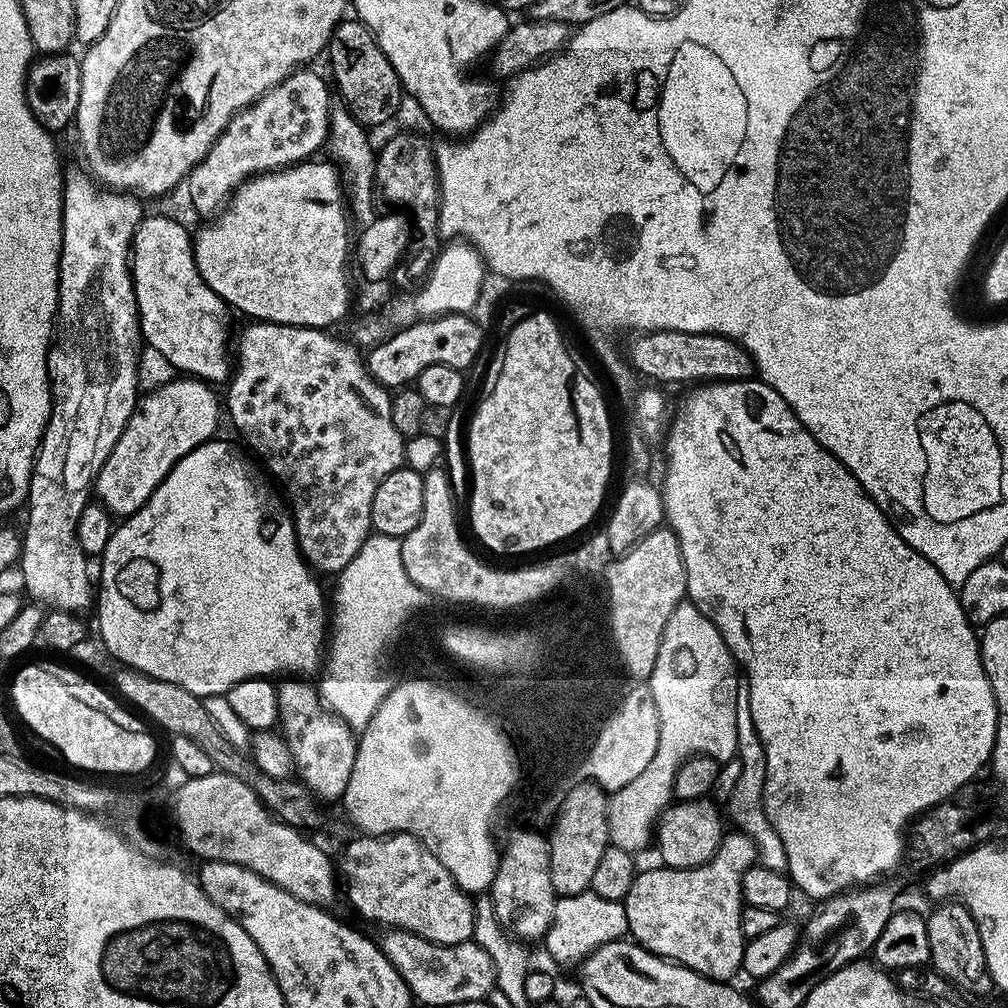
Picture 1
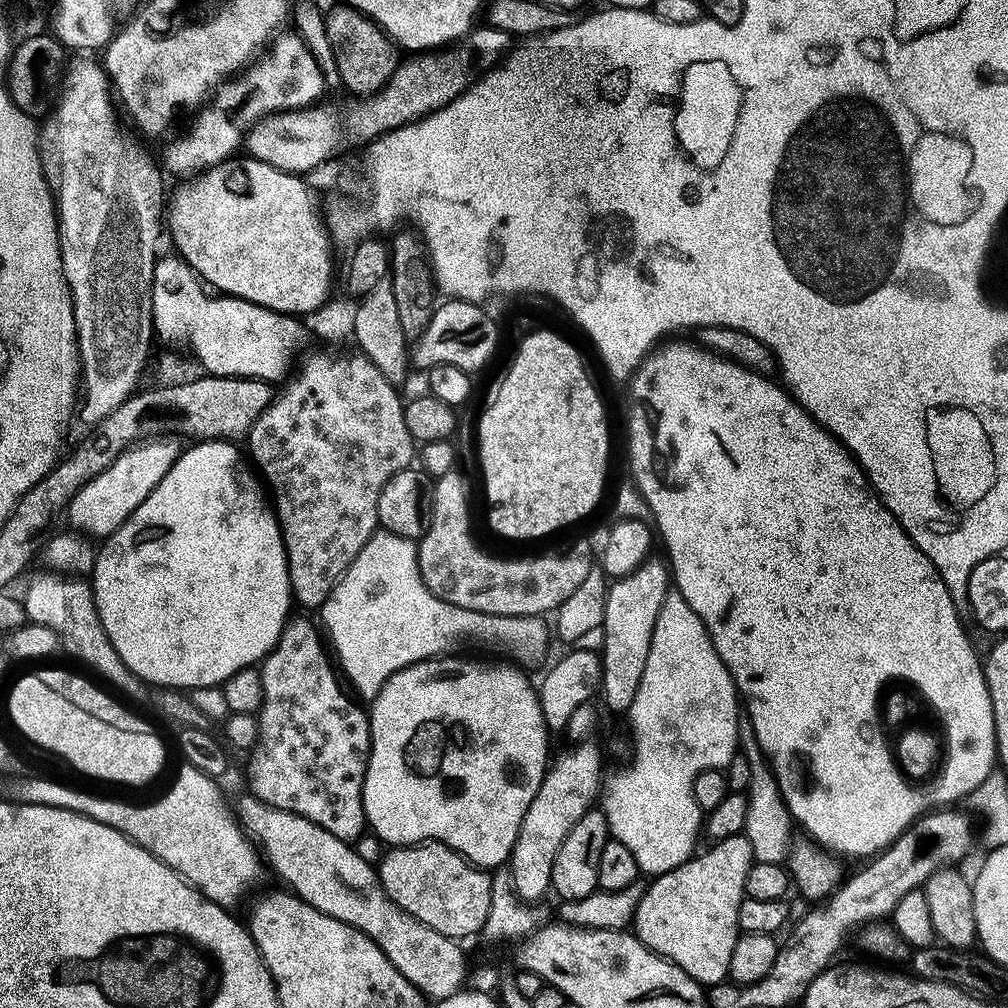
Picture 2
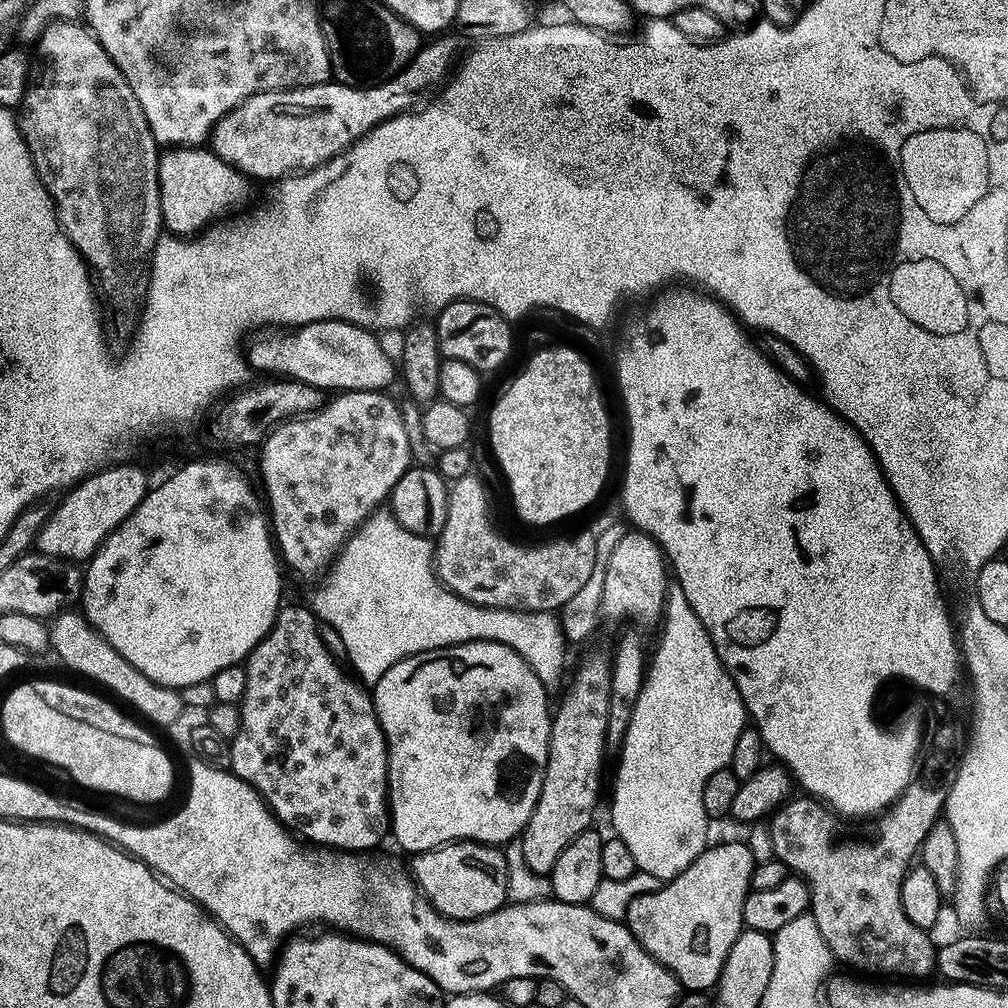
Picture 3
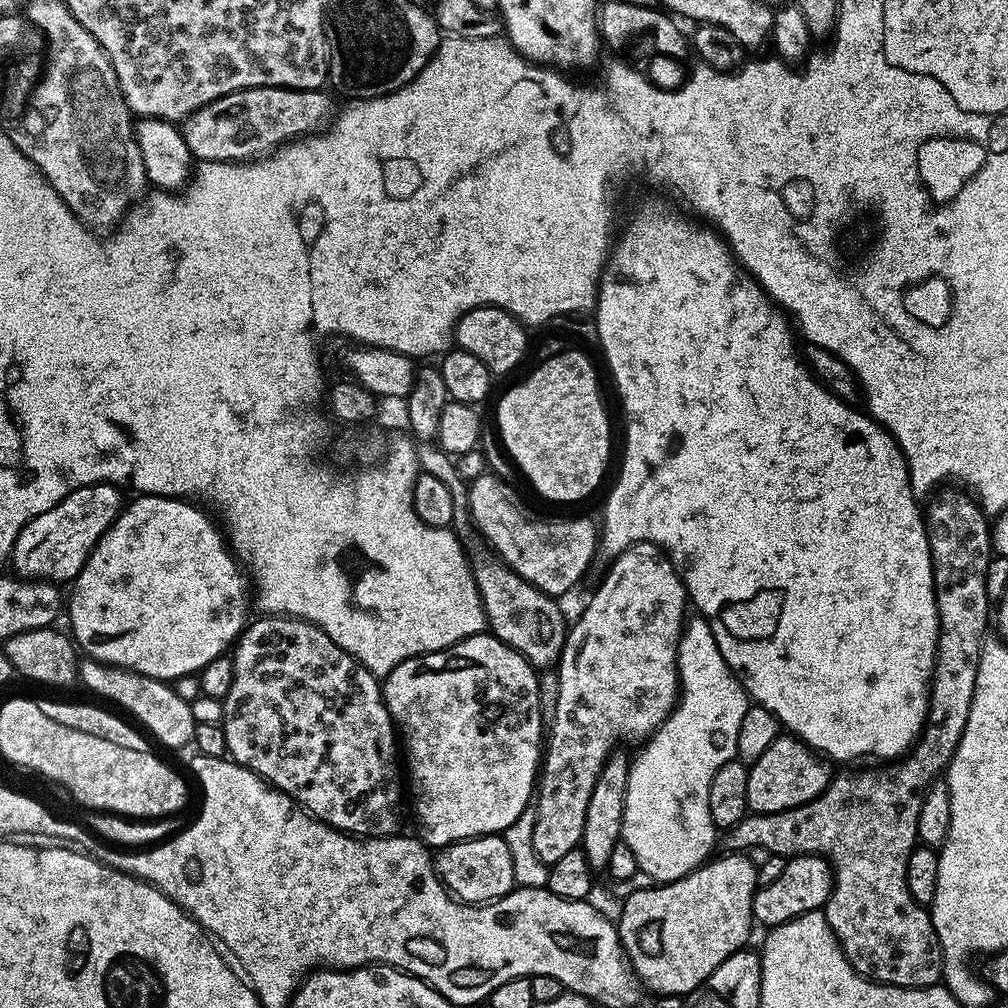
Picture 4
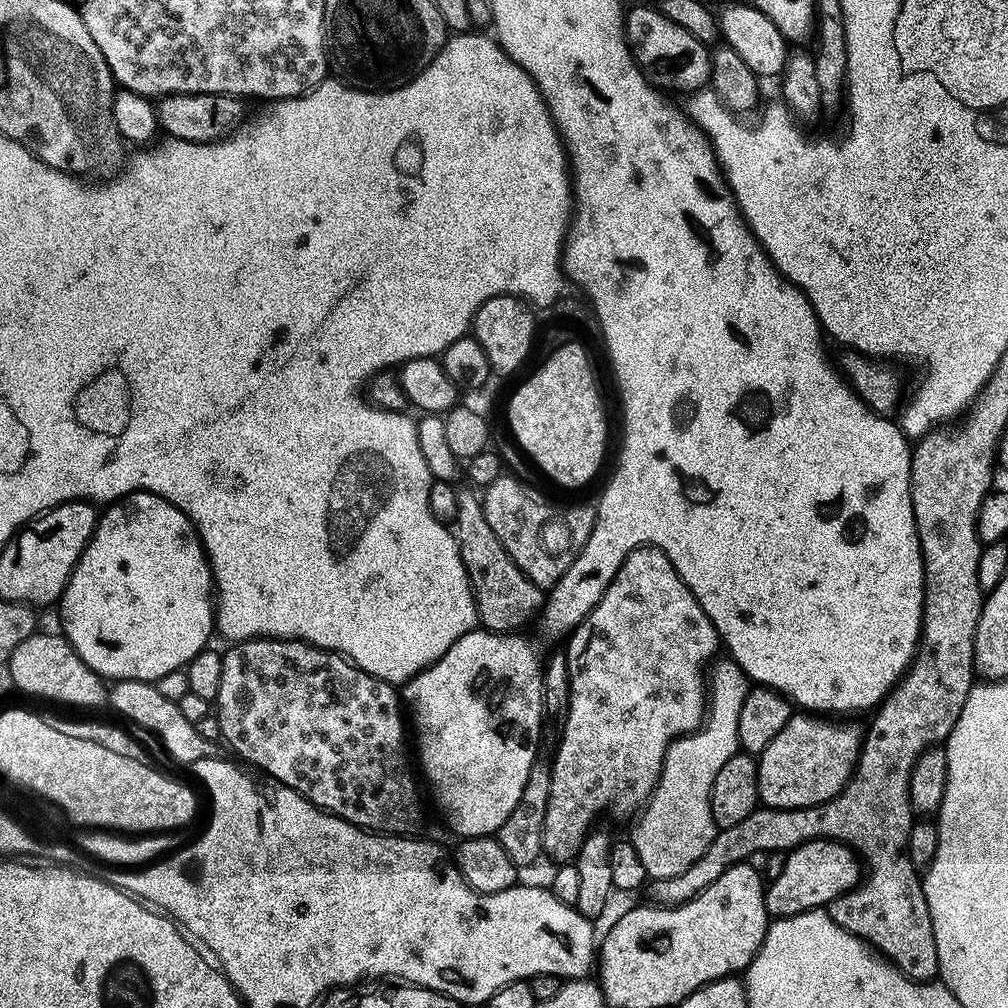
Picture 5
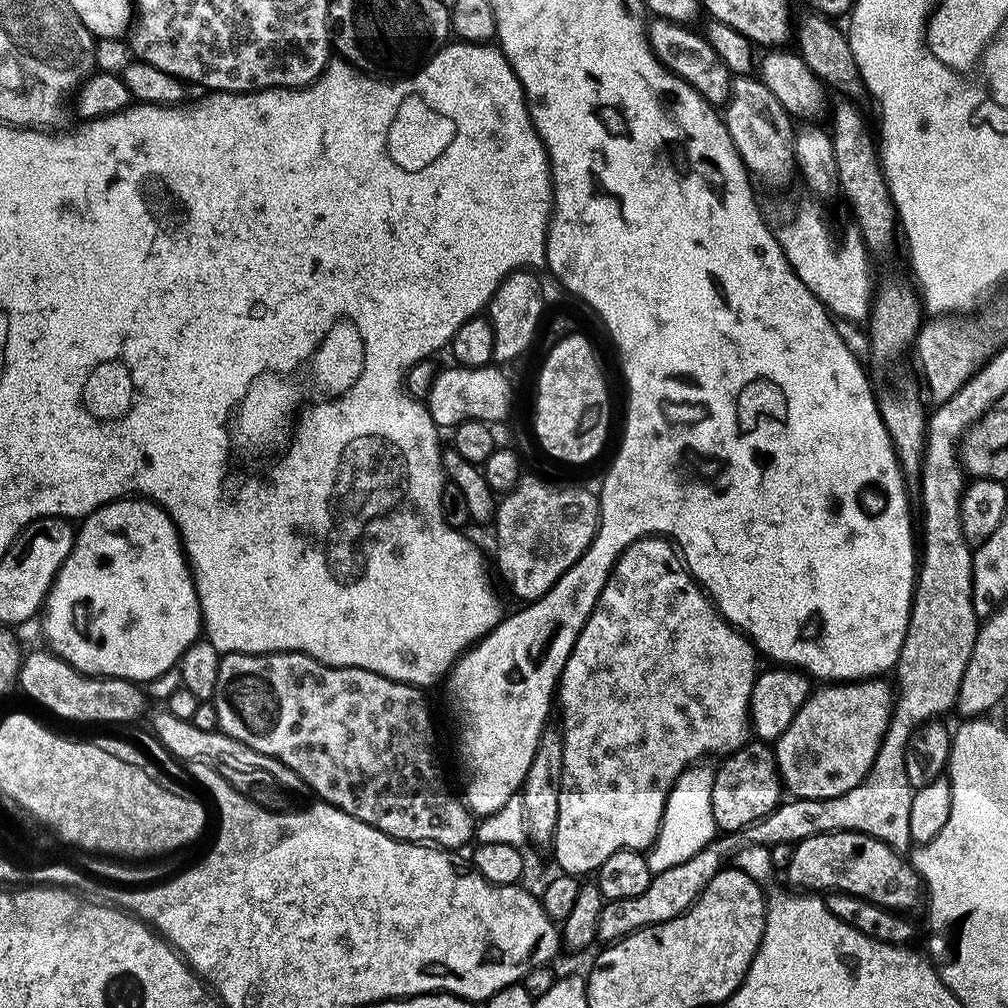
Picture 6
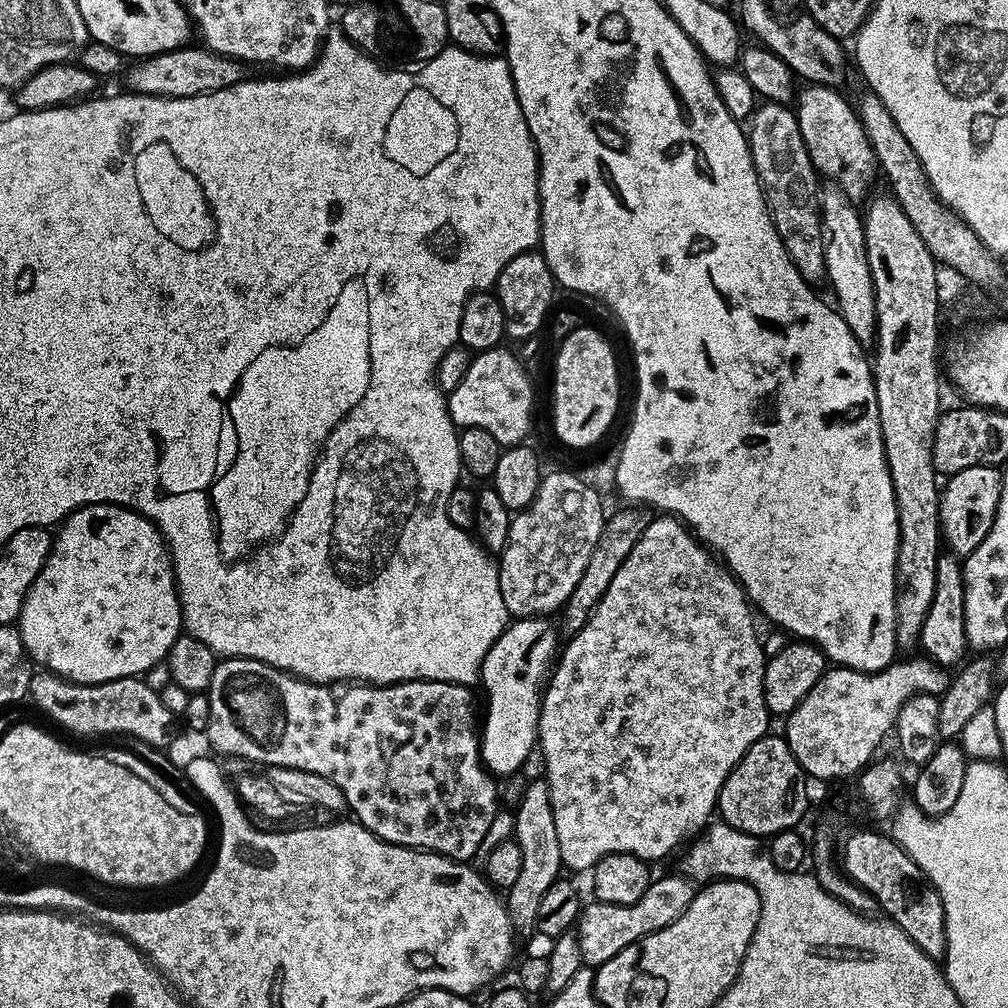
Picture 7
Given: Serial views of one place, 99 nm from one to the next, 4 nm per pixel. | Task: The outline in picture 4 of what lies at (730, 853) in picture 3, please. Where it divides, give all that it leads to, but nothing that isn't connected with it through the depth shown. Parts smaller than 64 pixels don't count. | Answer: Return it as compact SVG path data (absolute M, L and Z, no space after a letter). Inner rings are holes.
M744 854L717 855L686 874L681 880L672 880L668 884L657 883L655 886L640 889L623 897L624 905L620 908L618 931L620 945L632 965L636 979L645 989L656 996L683 996L696 991L705 984L730 958L730 954L741 951L754 929L752 918L752 895L758 887L756 883L757 865Z

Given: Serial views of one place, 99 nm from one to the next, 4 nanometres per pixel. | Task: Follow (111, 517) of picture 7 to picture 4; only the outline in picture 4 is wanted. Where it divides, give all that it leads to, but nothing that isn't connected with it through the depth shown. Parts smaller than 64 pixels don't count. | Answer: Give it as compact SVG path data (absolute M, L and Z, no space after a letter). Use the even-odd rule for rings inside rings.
M140 494L135 498L137 500L129 508L127 505L116 517L114 523L104 531L102 538L94 546L90 558L82 566L82 570L76 575L75 580L71 581L72 597L69 600L67 597L66 600L66 620L68 616L69 622L72 623L71 639L83 651L85 648L88 651L85 653L91 659L99 660L101 664L115 664L117 668L126 668L130 672L137 672L139 676L174 682L179 676L191 676L199 673L200 669L206 667L210 662L214 662L214 658L225 655L233 641L244 631L246 627L246 619L244 620L244 580L246 584L246 576L231 547L226 543L225 533L221 531L217 521L203 507L200 507L201 509L195 508L192 505L195 503L175 496Z

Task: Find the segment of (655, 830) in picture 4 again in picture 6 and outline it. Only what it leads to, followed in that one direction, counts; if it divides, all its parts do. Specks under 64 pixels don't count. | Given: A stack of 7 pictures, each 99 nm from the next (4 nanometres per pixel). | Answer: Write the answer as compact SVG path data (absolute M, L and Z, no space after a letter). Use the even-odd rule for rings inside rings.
M697 762L679 776L666 798L666 806L662 814L660 829L656 841L647 849L648 865L652 873L670 870L670 866L679 866L686 858L694 858L698 850L702 850L716 839L718 829L714 822L714 810L710 806L710 790L716 777L713 765L708 762Z

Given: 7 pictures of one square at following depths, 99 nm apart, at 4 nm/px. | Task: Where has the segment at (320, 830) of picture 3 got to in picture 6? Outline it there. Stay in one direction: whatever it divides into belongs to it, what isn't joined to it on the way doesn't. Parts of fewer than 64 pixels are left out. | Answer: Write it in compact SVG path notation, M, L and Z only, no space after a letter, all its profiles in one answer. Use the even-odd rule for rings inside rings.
M225 652L221 655L218 666L218 686L214 703L217 710L219 731L230 738L238 738L238 742L246 742L258 754L266 754L270 758L278 758L294 774L298 774L301 785L313 788L319 799L332 804L338 810L358 818L358 822L366 822L366 826L374 826L374 830L382 830L395 840L408 840L411 844L430 844L437 848L460 850L463 844L471 845L477 828L477 821L456 796L444 785L440 777L440 764L436 761L436 728L432 725L432 712L428 709L428 700L424 697L425 689L414 684L403 684L401 680L391 680L377 672L361 668L331 668L328 664L310 658L310 654L301 652L265 652L263 656L251 656L245 652Z

